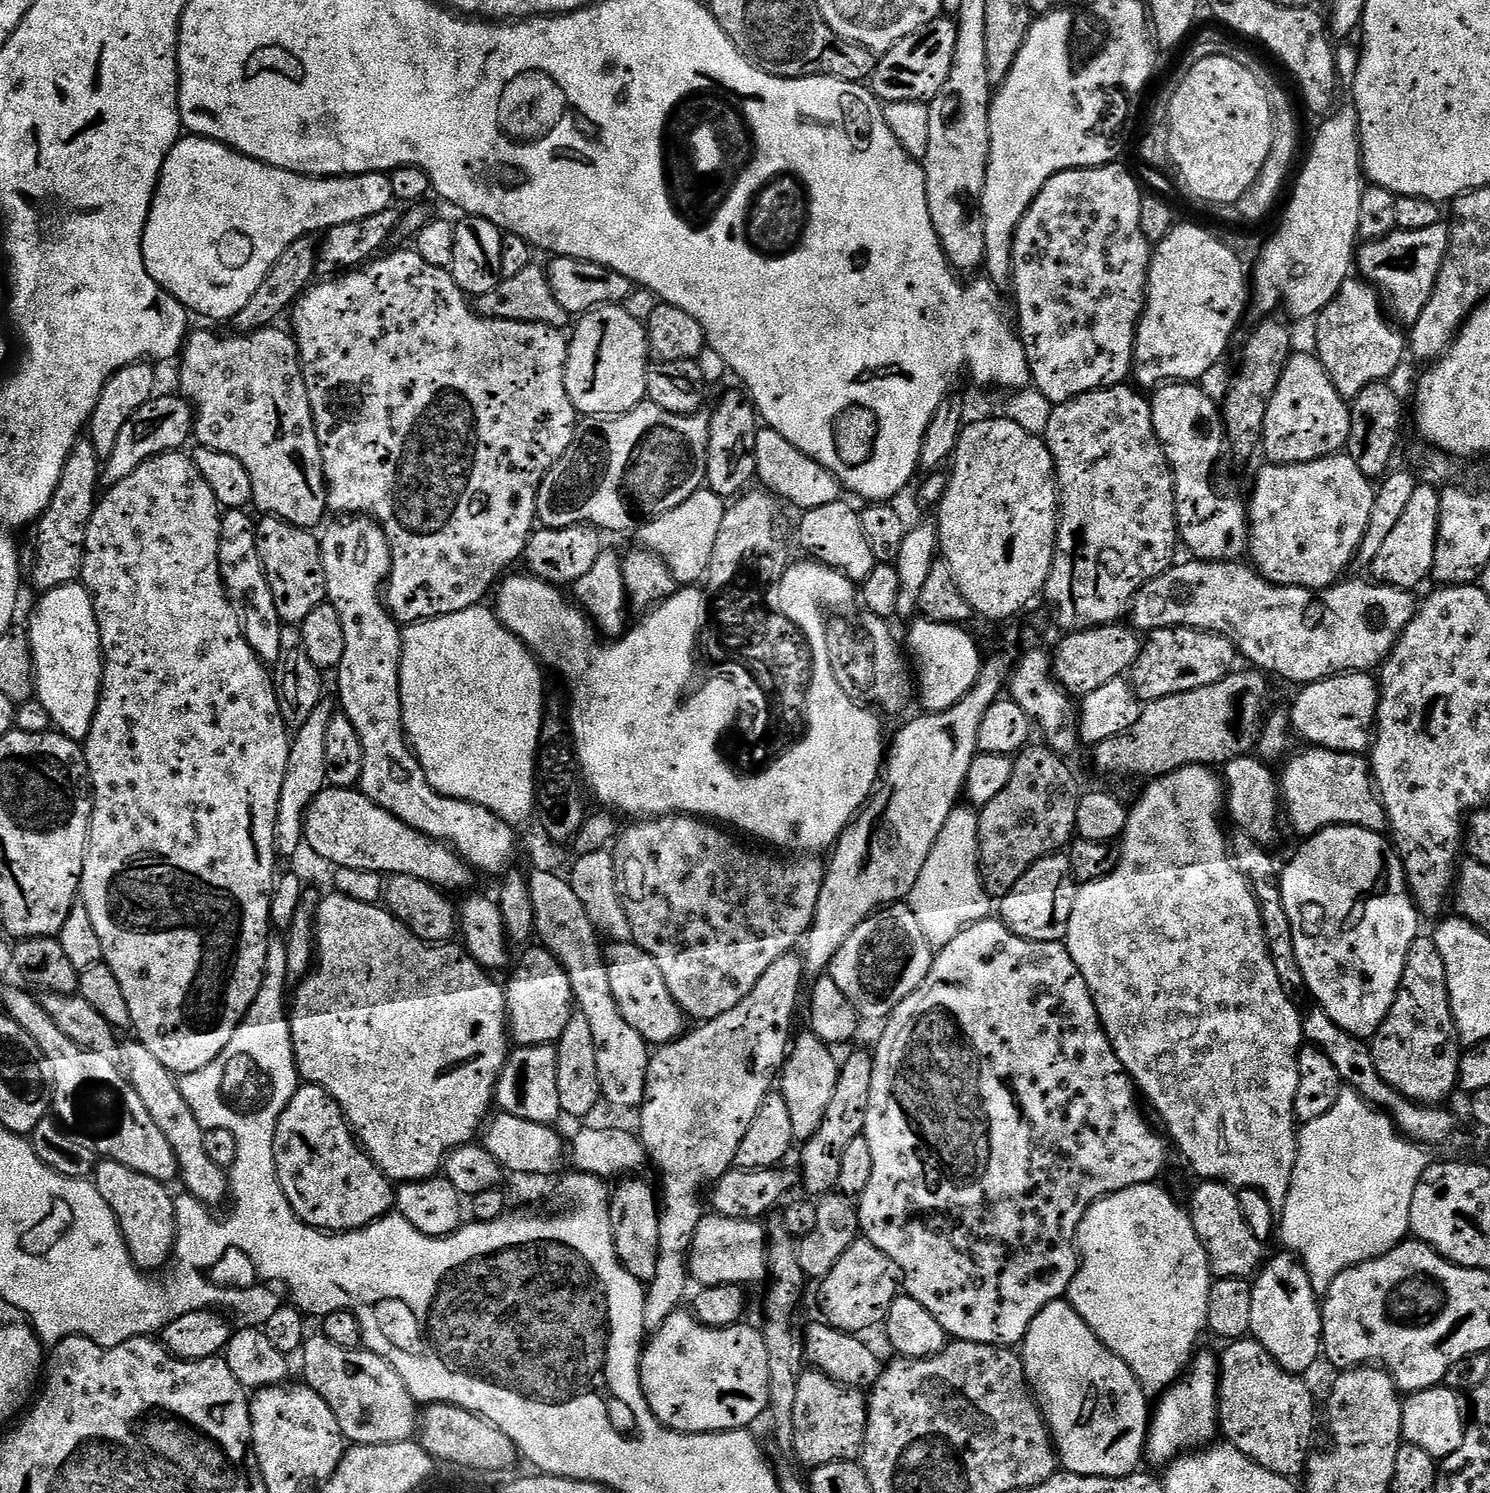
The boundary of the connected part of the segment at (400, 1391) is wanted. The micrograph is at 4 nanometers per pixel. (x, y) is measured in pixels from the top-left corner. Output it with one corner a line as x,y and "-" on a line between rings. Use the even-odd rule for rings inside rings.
322,1334
305,1339
303,1356
303,1383
334,1410
345,1441
353,1445
398,1444
417,1435
418,1401
408,1393
408,1387
390,1362
367,1350
342,1350
342,1346
334,1346

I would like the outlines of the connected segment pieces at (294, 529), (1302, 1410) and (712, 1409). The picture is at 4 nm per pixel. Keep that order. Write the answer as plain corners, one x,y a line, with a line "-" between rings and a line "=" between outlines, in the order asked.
265,515
256,526
256,545
268,585
272,591
272,607
275,615
284,619
288,626
299,626
319,604
325,603
328,594
328,578
326,575
326,561
319,539
312,537
313,533
307,528
299,528
296,524
287,524
276,516
=
1233,1340
1225,1348
1228,1349
1218,1356
1218,1428
1223,1439
1258,1466
1279,1476
1299,1477
1313,1451
1312,1435
1316,1432
1316,1404
1304,1381
1307,1379
1279,1368
1257,1340
=
677,1310
662,1322
662,1326
651,1333
646,1347
640,1357
640,1385
644,1391
646,1402
650,1410
658,1418
658,1422
669,1428
671,1432
681,1432
683,1434
701,1434
703,1432
734,1432
747,1429
748,1424
752,1424
760,1415
762,1417
769,1411
768,1395
770,1394
770,1371
767,1366
767,1350
764,1341
764,1333
759,1327
747,1328
747,1323
741,1322
729,1328
707,1328
704,1324
699,1324
696,1317
688,1310

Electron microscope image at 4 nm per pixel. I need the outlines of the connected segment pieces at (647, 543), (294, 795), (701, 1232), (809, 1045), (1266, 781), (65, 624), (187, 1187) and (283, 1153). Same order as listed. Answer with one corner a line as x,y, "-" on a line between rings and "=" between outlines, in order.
710,490
696,492
686,502
682,502
673,512
649,519
640,525
638,535
647,551
659,556
660,561
667,566
668,572
677,585
692,586
709,571
714,554
714,546
724,528
725,501
=
328,698
321,699
319,706
306,718
306,726
295,729
291,737
292,749
288,759
286,782
282,782
282,798
278,802
278,818
276,819
276,850
281,857
292,856
304,844
304,815
312,805
312,799
323,792
326,778
326,726
330,726
330,718
334,708
=
705,1214
694,1230
688,1266
697,1285
713,1288
719,1284
749,1286
755,1280
769,1279
768,1249
770,1236
764,1233
763,1223
752,1218
735,1218
723,1214
=
811,1030
797,1035
791,1041
790,1051
780,1069
778,1077
778,1095
785,1099
790,1110
790,1126
794,1129
793,1141
807,1142
818,1134
818,1126
830,1110
830,1100
834,1098
834,1088
838,1086
840,1064
829,1045
822,1043
=
1245,754
1223,765
1222,780
1226,785
1226,812
1232,815
1235,827
1250,834
1258,844
1272,846
1280,832
1280,820
1282,824
1282,797
1277,773
1267,767
1271,768
1263,759
=
80,582
56,584
43,593
32,612
32,621
26,625
28,643
32,646
34,669
34,696
46,706
53,725
70,739
83,742
92,733
92,723
100,708
100,692
104,689
104,647
92,595
=
139,1042
125,1043
122,1048
122,1060
128,1063
126,1067
126,1079
138,1094
138,1098
142,1098
142,1106
146,1106
146,1110
150,1114
150,1118
154,1122
154,1126
158,1126
160,1133
166,1138
166,1142
170,1142
170,1146
174,1150
174,1158
180,1167
179,1183
184,1183
183,1191
187,1195
193,1196
199,1204
207,1206
209,1209
216,1210
216,1207
230,1196
230,1176
223,1168
219,1168
213,1160
206,1154
206,1150
202,1147
202,1138
206,1129
198,1122
198,1118
194,1118
194,1114
190,1110
190,1106
186,1102
186,1098
182,1098
180,1093
180,1085
174,1079
173,1073
166,1070
166,1066
162,1066
162,1062
158,1062
158,1058
154,1058
154,1054
150,1054
150,1050
146,1050
146,1046
=
305,1083
297,1088
294,1098
284,1108
276,1123
274,1156
279,1184
291,1209
312,1228
332,1234
356,1231
380,1220
395,1205
393,1183
360,1148
336,1100
315,1084

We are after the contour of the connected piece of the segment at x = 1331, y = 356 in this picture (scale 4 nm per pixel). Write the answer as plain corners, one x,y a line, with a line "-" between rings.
1350,278
1345,282
1315,324
1315,355
1322,362
1326,374
1330,374
1340,396
1357,396
1371,384
1387,381
1389,377
1397,375
1399,368
1396,367
1403,362
1404,352
1406,356
1405,337
1403,340
1395,332
1397,329
1390,323
1381,297
1363,279

